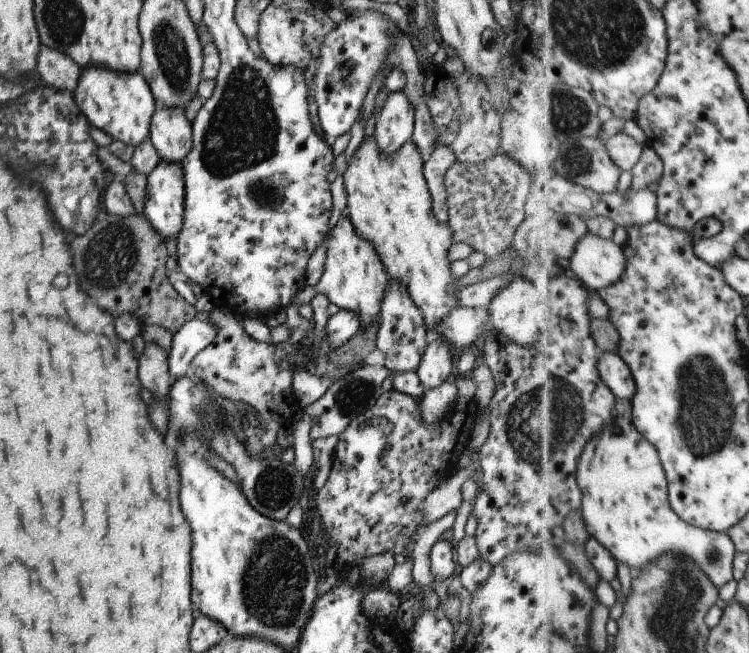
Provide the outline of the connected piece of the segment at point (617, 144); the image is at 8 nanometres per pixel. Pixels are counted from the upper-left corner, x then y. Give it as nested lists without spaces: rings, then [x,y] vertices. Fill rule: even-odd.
[[[623,131],[613,135],[605,143],[609,154],[612,155],[612,159],[622,170],[627,170],[627,172],[632,172],[637,166],[643,156],[645,147],[645,145],[639,144],[635,138],[625,134]]]

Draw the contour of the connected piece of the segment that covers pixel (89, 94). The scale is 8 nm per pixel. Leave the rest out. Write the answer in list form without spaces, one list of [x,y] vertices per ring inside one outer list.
[[[87,65],[80,68],[71,93],[79,112],[90,126],[99,128],[113,141],[121,141],[134,147],[148,138],[150,118],[155,106],[148,84],[138,71],[118,73],[103,65]]]

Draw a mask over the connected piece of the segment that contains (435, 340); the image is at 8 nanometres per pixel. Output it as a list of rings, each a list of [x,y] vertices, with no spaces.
[[[429,336],[422,352],[416,375],[424,386],[424,392],[431,387],[439,386],[455,368],[457,358],[452,358],[452,352],[444,339],[439,336]]]

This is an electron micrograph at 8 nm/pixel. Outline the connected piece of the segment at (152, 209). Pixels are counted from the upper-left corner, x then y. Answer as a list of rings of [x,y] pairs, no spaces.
[[[159,160],[146,174],[146,199],[141,214],[162,236],[163,242],[176,238],[180,232],[184,194],[181,164]]]

